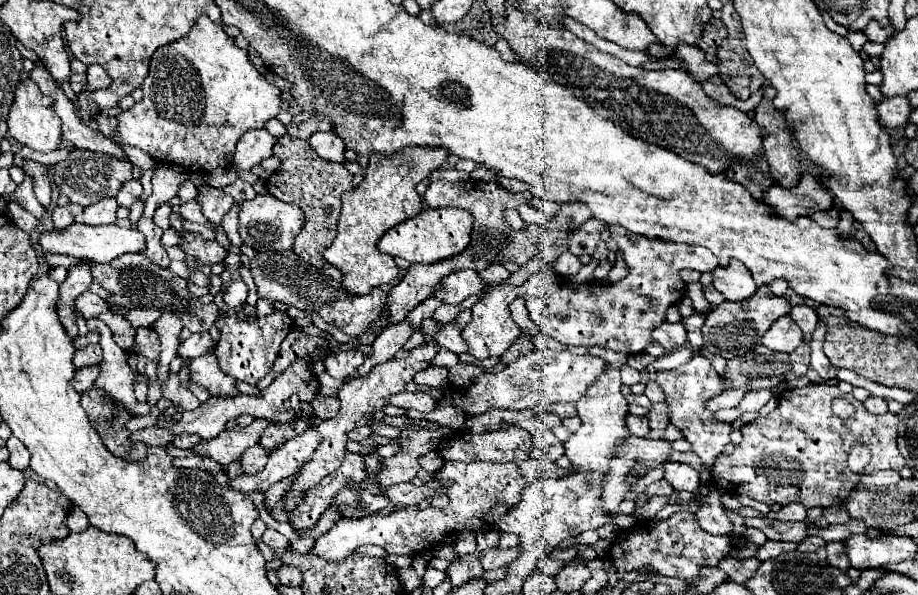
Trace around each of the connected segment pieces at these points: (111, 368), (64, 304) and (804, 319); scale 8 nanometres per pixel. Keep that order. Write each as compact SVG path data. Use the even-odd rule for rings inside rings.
M91 319L87 321L91 331L99 331L101 335L101 349L103 349L103 359L101 361L101 373L95 379L95 385L99 389L105 389L111 397L115 397L119 403L125 403L125 407L135 415L145 416L150 413L150 405L147 402L139 402L133 393L133 371L127 363L127 353L119 349L119 345L111 337L111 329L97 321Z
M75 265L69 267L69 275L67 281L59 285L59 299L57 299L57 315L61 325L67 329L67 335L71 335L71 339L77 337L77 325L75 325L75 297L79 297L83 291L89 289L91 283L91 271L89 265Z
M797 305L797 307L791 309L789 315L801 327L805 341L809 341L811 335L813 335L813 331L817 329L817 321L819 321L817 319L817 313L811 307L807 307L807 305Z

